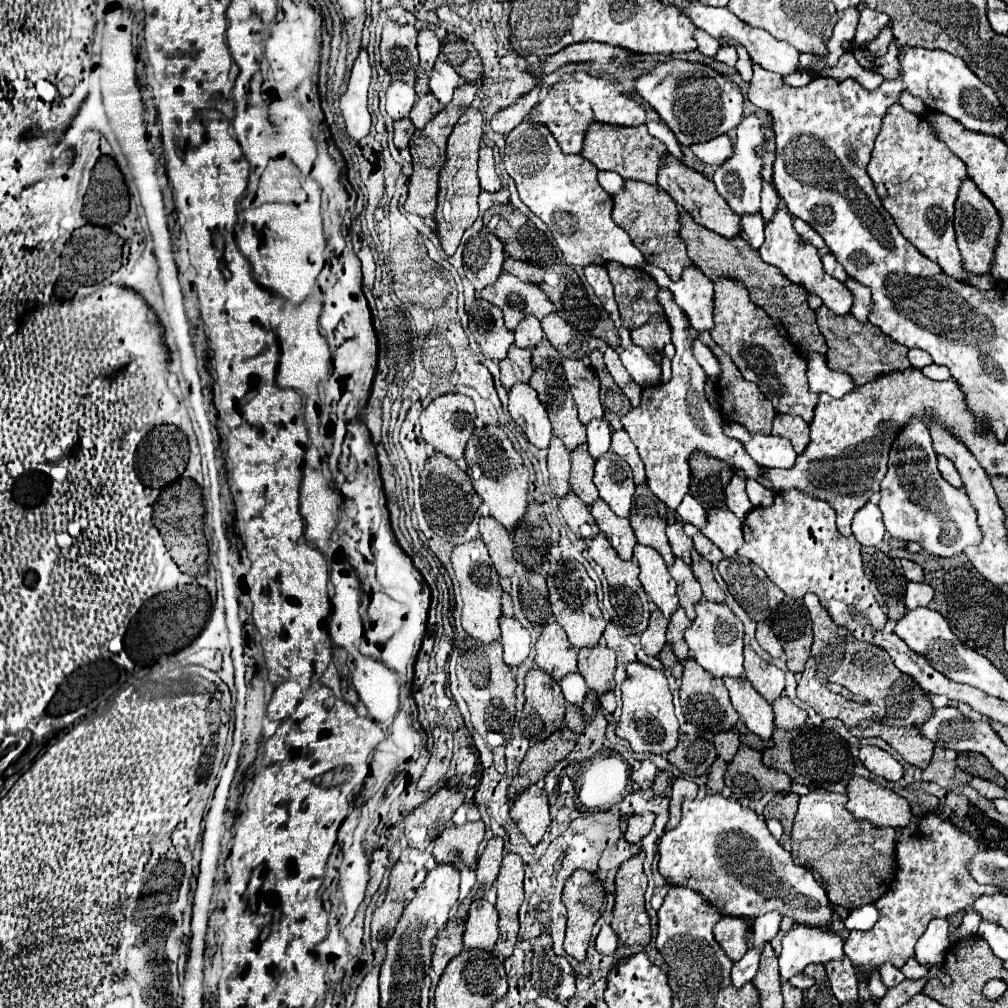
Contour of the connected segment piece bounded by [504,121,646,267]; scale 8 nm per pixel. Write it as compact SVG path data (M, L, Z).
M524 121L510 131L504 167L514 179L524 205L552 231L568 265L586 267L590 263L618 261L628 267L640 267L646 263L626 231L612 221L612 195L600 187L596 165L582 155L564 155L548 127Z

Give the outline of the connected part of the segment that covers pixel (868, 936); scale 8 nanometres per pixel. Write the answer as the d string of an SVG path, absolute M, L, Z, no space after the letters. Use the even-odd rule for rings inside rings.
M940 815L912 819L910 825L898 833L896 877L890 891L874 903L880 917L870 931L850 931L844 943L844 953L852 961L858 981L870 981L872 971L884 963L892 963L900 969L908 957L914 957L914 945L932 919L954 915L960 909L972 907L980 895L998 891L992 885L978 885L966 869L966 861L978 849L976 839L956 829Z

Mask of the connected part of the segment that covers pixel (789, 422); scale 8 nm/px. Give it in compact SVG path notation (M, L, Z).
M778 413L774 417L774 423L772 423L772 435L790 439L796 453L802 453L804 447L808 445L808 439L810 439L808 431L810 431L808 423L804 419L800 419L800 417L792 417L792 415Z

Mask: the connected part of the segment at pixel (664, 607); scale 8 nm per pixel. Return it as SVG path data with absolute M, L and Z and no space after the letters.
M636 545L634 557L640 563L640 581L644 591L664 613L664 617L670 617L678 609L678 597L676 583L670 577L664 559L652 547L646 545Z

